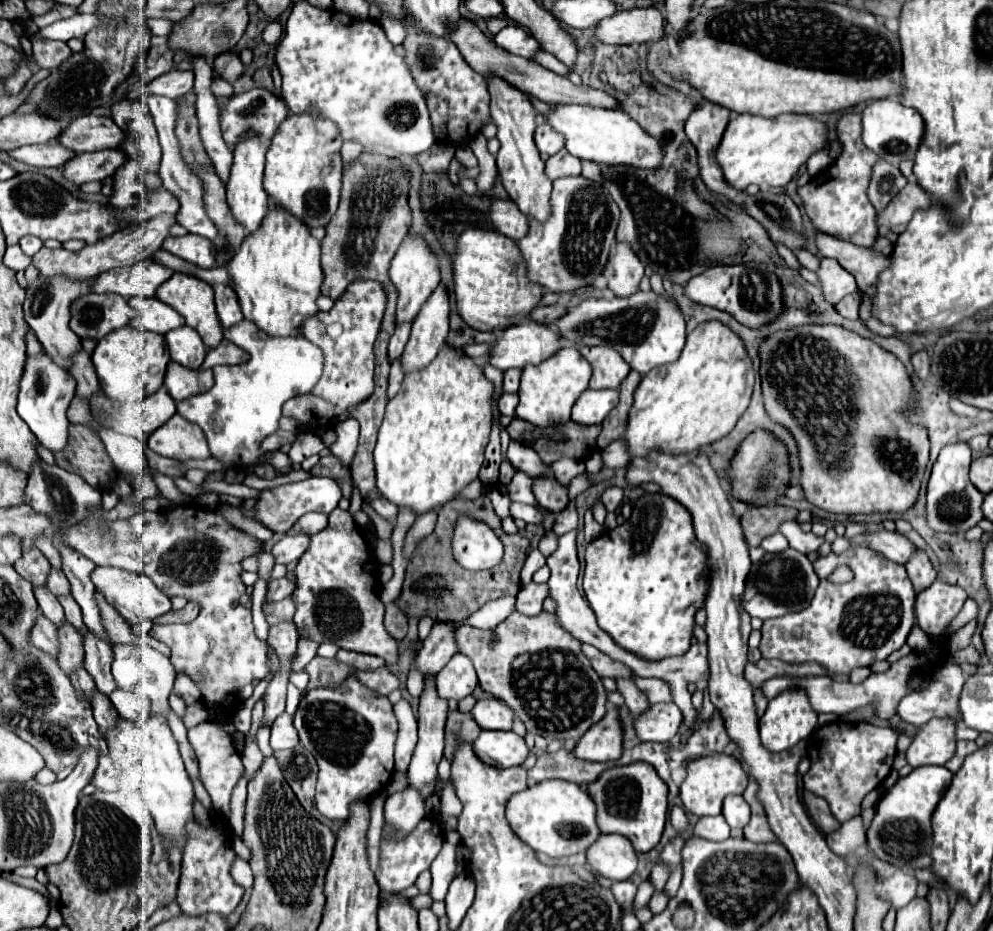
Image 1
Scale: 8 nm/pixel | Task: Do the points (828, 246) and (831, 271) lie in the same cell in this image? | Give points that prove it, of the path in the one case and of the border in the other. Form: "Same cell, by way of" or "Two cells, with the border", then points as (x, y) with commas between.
Two cells, with the border (822, 257), (835, 258), (847, 272), (853, 274), (856, 278), (858, 289)

